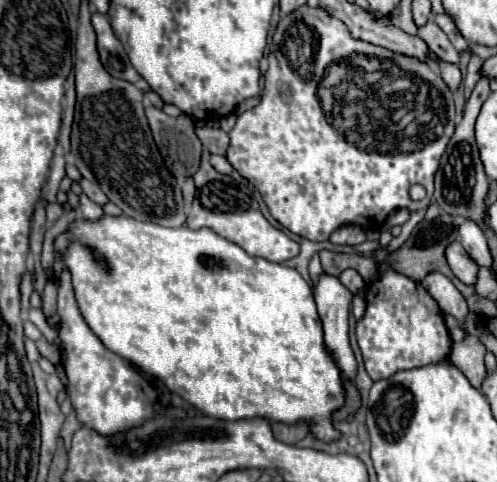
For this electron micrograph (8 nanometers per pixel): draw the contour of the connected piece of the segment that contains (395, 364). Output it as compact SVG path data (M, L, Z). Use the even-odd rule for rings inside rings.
M392 269L380 271L378 281L366 285L366 303L366 313L356 325L356 339L364 355L366 371L374 381L386 379L396 371L440 363L448 357L452 339L444 317L420 283L410 281Z

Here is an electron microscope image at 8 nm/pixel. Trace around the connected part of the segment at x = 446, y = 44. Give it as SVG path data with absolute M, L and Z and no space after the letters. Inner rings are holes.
M430 19L424 27L418 29L418 37L442 59L442 61L448 61L448 63L458 63L460 59L460 53L450 45L450 39L446 37L446 33Z

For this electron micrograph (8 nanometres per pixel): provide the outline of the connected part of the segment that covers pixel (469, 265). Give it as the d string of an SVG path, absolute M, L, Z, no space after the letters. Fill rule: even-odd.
M452 241L446 245L446 261L452 269L452 273L466 285L474 285L476 283L476 275L478 275L478 265L476 261L466 253L466 249L462 247L460 241Z

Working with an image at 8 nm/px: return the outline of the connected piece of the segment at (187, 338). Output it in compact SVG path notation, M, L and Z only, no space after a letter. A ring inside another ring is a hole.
M102 215L98 221L88 221L84 217L78 217L68 225L68 231L72 239L62 255L62 263L72 275L72 287L82 317L110 351L128 359L144 373L164 381L164 385L172 393L178 393L184 401L192 403L194 407L198 407L202 413L210 417L222 417L234 421L234 417L254 417L254 413L262 413L262 417L270 417L272 421L282 421L282 423L308 421L310 431L322 441L332 441L340 437L340 433L332 427L332 413L340 409L344 403L342 377L338 377L338 369L334 369L334 361L330 361L330 353L326 353L326 347L322 345L322 323L318 321L312 289L296 269L280 263L270 263L262 257L252 257L236 243L220 237L218 233L206 227L198 231L188 227L170 229L154 223L136 221L126 215L118 215L118 217ZM96 253L102 257L102 261L96 261Z

